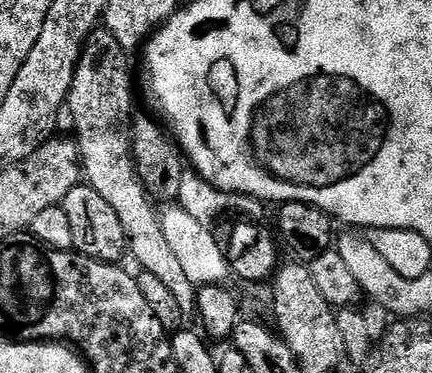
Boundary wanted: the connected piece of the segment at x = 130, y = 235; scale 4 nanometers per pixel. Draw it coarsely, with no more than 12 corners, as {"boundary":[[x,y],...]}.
{"boundary":[[85,41],[67,114],[128,253],[189,312],[197,290],[133,163],[130,51]]}

